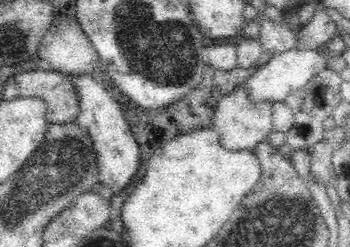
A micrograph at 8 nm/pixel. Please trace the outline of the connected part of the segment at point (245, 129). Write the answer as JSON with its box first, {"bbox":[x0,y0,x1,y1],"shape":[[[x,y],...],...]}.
{"bbox":[212,85,276,149],"shape":[[[246,85],[227,93],[225,98],[219,100],[219,106],[212,121],[213,125],[221,129],[223,145],[229,149],[242,149],[243,147],[256,147],[259,143],[265,142],[267,136],[274,131],[272,118],[275,104],[276,100],[273,98],[255,101]]]}

